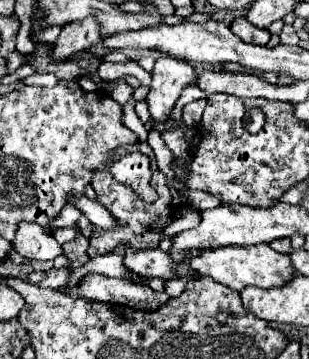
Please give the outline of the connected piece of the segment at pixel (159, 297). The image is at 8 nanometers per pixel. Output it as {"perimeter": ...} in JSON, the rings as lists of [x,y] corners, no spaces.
{"perimeter":[[[87,275],[79,279],[75,287],[61,287],[63,293],[71,297],[85,297],[95,301],[111,301],[111,303],[123,303],[129,307],[139,309],[157,309],[161,307],[169,295],[161,291],[153,291],[149,285],[131,283],[127,279],[111,279],[105,275]]]}

